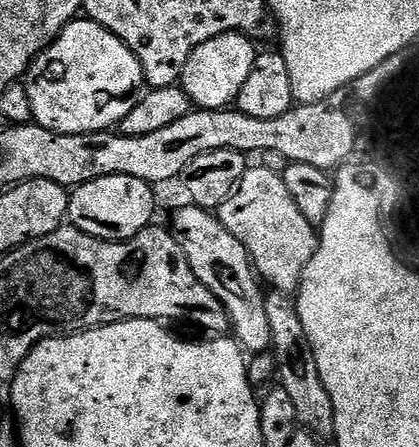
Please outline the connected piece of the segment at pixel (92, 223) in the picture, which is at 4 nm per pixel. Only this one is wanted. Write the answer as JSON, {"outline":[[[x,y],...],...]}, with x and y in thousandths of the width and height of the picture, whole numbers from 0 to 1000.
{"outline":[[[241,394],[167,427],[160,497],[224,532],[253,541],[305,541],[363,503],[370,479],[370,434],[363,409],[327,403],[327,394]]]}

